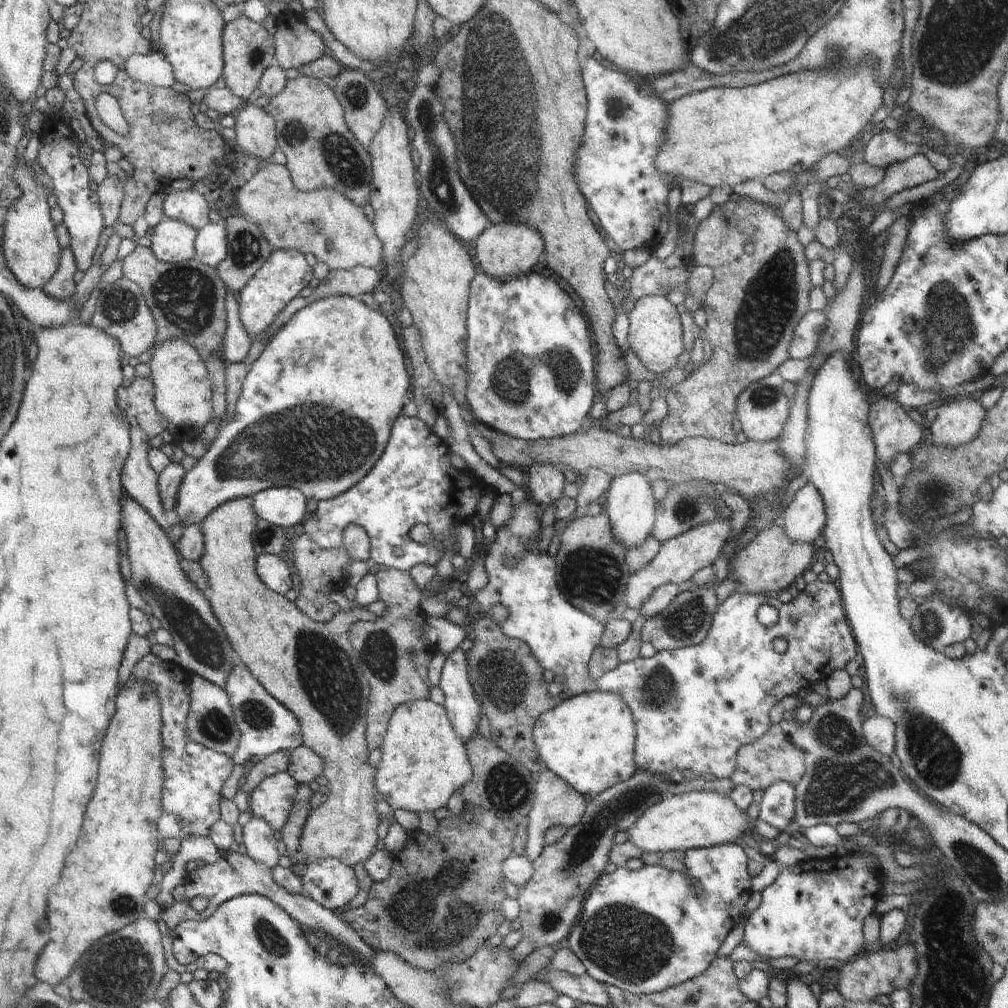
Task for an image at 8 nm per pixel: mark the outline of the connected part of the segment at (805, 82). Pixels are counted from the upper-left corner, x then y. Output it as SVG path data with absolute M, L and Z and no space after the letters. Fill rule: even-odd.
M867 56L865 64L852 75L842 76L839 69L827 69L826 71L798 71L797 73L788 73L787 75L780 75L778 78L763 82L759 85L748 85L745 87L712 87L703 91L696 91L695 93L683 96L678 100L672 101L669 104L669 113L671 120L669 121L669 138L663 145L661 152L657 158L657 168L663 173L674 175L674 178L679 178L680 181L684 179L693 180L702 184L719 187L719 186L736 186L749 180L760 181L772 173L791 173L799 175L808 171L810 167L816 165L824 156L830 152L840 152L842 148L848 146L848 142L870 122L872 114L876 112L876 108L882 102L882 93L884 93L884 86L879 84L875 72L877 67L875 63Z

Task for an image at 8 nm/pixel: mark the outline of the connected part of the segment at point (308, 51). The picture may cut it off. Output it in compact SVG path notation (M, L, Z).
M285 13L277 18L276 25L276 64L284 70L311 63L328 52L322 37L306 24L302 15Z

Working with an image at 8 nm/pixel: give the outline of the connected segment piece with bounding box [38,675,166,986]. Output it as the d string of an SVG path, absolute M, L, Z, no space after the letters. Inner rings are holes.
M132 675L122 685L117 700L118 714L114 714L110 734L106 734L98 794L94 796L86 816L86 834L82 834L78 850L70 856L70 866L66 866L62 886L58 886L58 890L54 890L54 898L50 898L54 942L50 942L50 950L42 954L42 962L38 962L38 978L50 982L52 986L67 980L78 960L106 934L145 916L146 894L154 890L154 878L158 878L157 858L159 851L163 850L164 838L156 826L159 826L163 816L163 786L166 780L166 766L162 760L161 700L148 681L132 679Z

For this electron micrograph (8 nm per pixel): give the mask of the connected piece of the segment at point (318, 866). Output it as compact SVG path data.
M337 858L310 860L300 878L304 894L337 913L360 892L360 879L353 867Z

